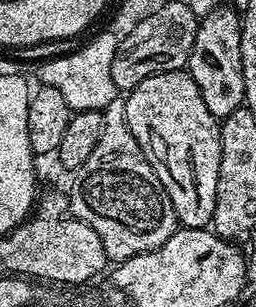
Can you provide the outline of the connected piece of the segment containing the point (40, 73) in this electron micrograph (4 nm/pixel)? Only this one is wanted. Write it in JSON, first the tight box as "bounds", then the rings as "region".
{"bounds":[37,33,119,111],"region":[[[101,33],[98,37],[91,38],[82,49],[43,62],[37,69],[38,82],[47,87],[55,87],[71,111],[104,111],[107,103],[118,100],[119,97],[115,79],[111,79],[111,63],[115,59],[118,40],[118,34]]]}

